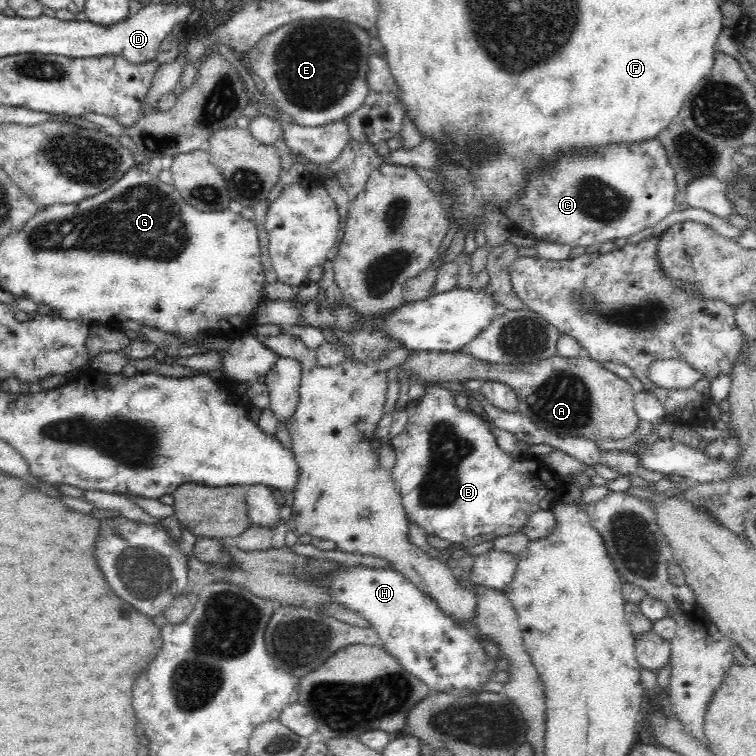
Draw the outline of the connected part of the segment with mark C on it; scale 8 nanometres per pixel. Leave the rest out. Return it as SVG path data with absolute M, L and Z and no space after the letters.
M652 138L630 146L612 145L598 156L586 154L586 150L576 150L576 156L566 154L554 168L528 176L524 194L504 213L512 219L514 228L531 232L539 240L570 246L570 249L586 249L592 244L618 240L618 237L628 238L656 226L675 210L676 192L674 171L665 150L657 138Z

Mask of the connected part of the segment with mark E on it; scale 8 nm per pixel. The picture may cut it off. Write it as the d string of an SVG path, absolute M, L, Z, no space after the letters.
M330 18L295 21L266 34L245 56L251 70L265 82L266 93L293 123L324 126L346 120L362 106L367 97L366 67L372 55L371 37L367 31L355 24Z

